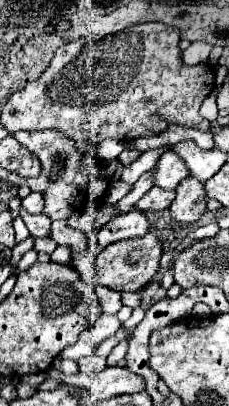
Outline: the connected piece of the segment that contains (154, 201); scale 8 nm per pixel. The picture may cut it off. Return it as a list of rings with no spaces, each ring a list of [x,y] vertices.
[[[153,187],[135,203],[135,209],[137,211],[161,211],[161,209],[167,209],[173,203],[173,199],[175,199],[175,191]]]

